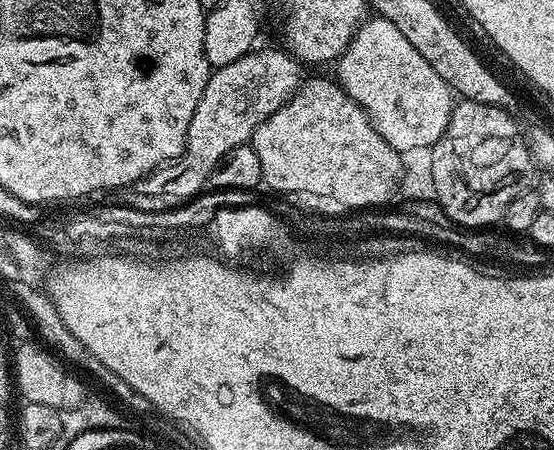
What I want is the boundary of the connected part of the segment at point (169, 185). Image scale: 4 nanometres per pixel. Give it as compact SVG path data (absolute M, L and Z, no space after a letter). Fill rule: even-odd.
M267 49L264 53L252 51L234 59L233 63L216 68L209 83L205 83L197 111L193 111L183 154L154 169L138 182L137 189L147 197L192 199L202 194L208 188L211 172L213 167L217 167L221 155L233 151L233 147L248 144L257 127L265 123L265 119L269 119L269 115L273 115L273 111L285 104L303 84L304 66L290 52L279 49Z

